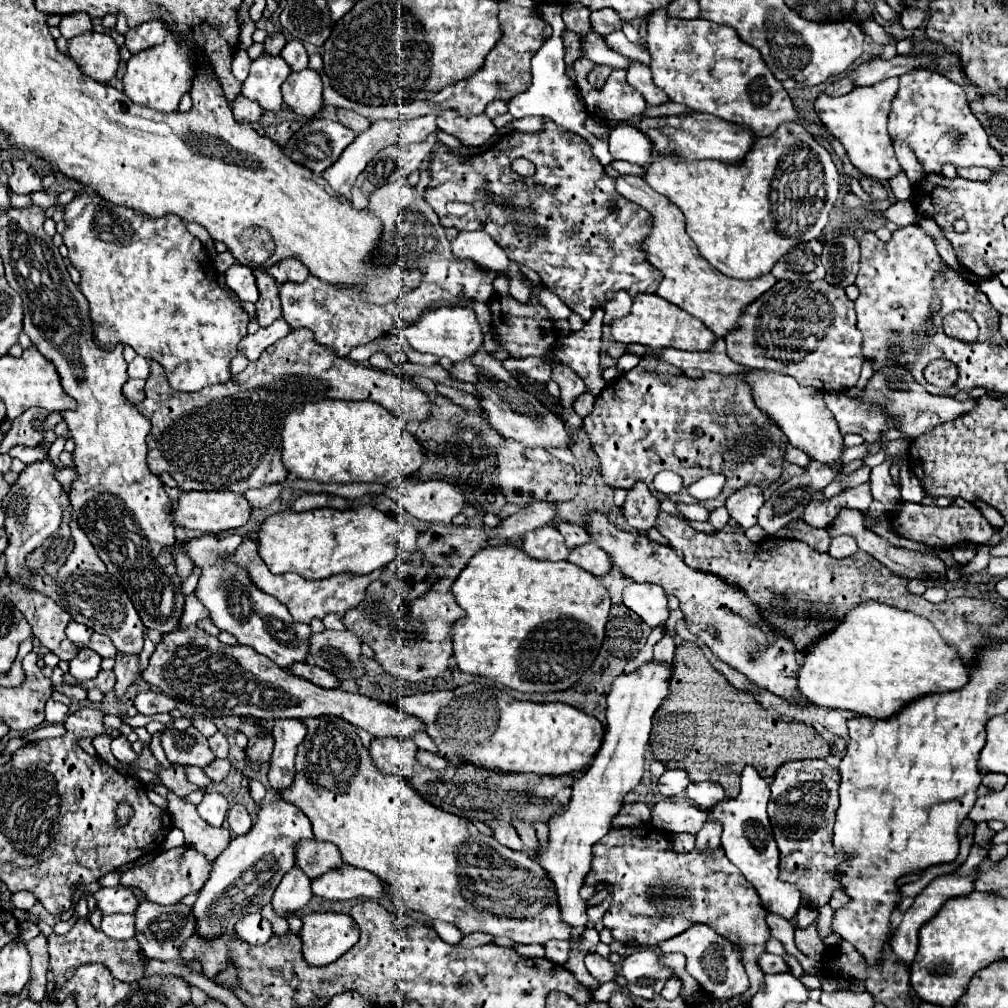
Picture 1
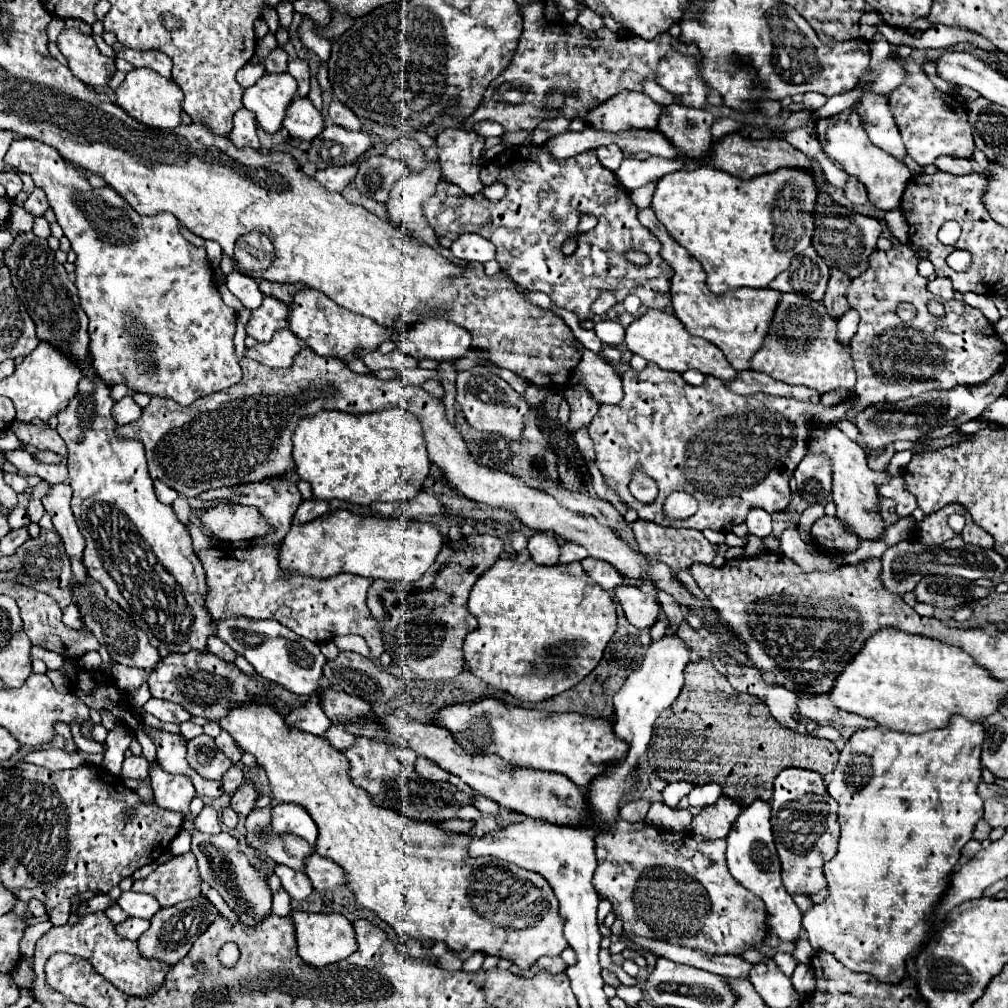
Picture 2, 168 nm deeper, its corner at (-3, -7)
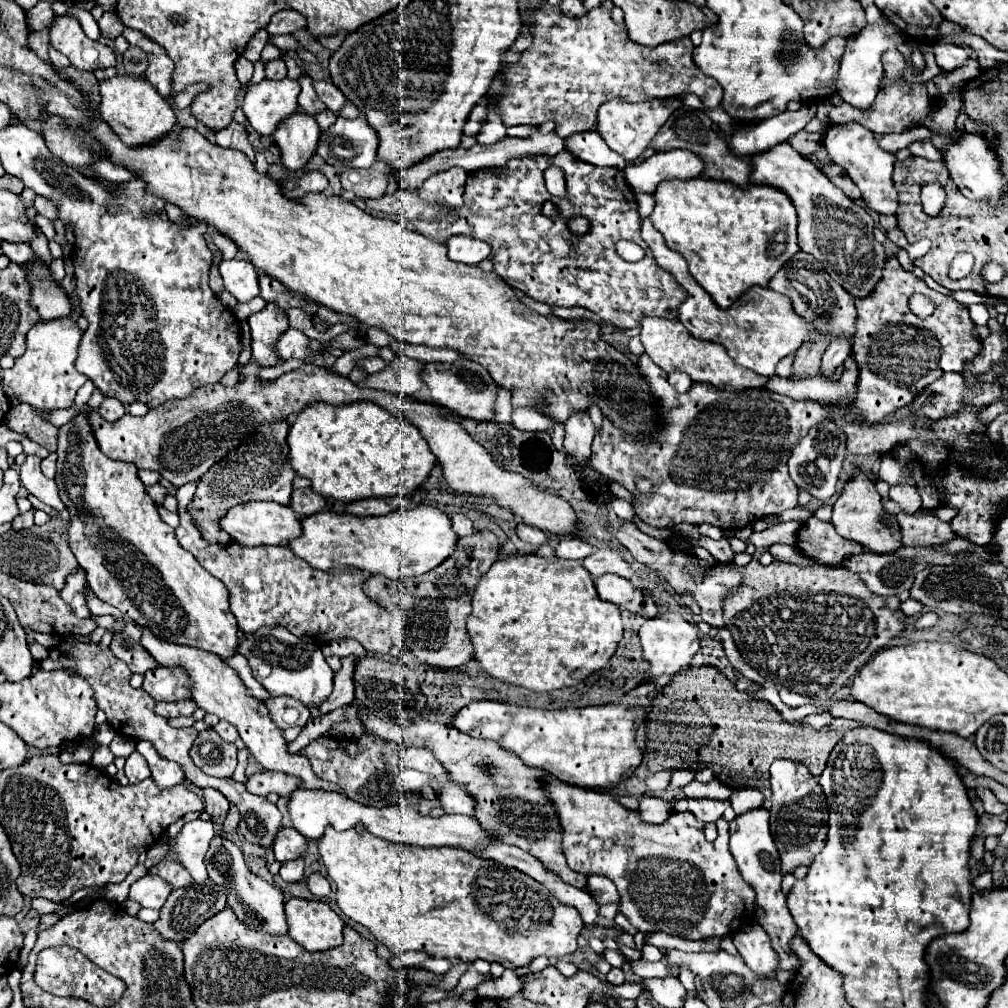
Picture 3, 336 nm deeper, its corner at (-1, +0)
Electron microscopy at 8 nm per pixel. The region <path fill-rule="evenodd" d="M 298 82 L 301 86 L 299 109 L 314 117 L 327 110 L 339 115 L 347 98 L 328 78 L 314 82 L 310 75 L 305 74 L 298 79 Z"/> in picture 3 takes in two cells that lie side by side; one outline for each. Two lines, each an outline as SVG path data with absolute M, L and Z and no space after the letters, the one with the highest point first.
M303 75L298 79L301 86L301 92L299 94L299 109L309 114L310 116L316 117L322 111L329 110L326 105L319 100L316 92L313 88L313 80L310 75Z
M328 78L313 81L313 88L319 100L321 100L333 114L339 115L339 112L347 101L347 98L340 92L340 89Z

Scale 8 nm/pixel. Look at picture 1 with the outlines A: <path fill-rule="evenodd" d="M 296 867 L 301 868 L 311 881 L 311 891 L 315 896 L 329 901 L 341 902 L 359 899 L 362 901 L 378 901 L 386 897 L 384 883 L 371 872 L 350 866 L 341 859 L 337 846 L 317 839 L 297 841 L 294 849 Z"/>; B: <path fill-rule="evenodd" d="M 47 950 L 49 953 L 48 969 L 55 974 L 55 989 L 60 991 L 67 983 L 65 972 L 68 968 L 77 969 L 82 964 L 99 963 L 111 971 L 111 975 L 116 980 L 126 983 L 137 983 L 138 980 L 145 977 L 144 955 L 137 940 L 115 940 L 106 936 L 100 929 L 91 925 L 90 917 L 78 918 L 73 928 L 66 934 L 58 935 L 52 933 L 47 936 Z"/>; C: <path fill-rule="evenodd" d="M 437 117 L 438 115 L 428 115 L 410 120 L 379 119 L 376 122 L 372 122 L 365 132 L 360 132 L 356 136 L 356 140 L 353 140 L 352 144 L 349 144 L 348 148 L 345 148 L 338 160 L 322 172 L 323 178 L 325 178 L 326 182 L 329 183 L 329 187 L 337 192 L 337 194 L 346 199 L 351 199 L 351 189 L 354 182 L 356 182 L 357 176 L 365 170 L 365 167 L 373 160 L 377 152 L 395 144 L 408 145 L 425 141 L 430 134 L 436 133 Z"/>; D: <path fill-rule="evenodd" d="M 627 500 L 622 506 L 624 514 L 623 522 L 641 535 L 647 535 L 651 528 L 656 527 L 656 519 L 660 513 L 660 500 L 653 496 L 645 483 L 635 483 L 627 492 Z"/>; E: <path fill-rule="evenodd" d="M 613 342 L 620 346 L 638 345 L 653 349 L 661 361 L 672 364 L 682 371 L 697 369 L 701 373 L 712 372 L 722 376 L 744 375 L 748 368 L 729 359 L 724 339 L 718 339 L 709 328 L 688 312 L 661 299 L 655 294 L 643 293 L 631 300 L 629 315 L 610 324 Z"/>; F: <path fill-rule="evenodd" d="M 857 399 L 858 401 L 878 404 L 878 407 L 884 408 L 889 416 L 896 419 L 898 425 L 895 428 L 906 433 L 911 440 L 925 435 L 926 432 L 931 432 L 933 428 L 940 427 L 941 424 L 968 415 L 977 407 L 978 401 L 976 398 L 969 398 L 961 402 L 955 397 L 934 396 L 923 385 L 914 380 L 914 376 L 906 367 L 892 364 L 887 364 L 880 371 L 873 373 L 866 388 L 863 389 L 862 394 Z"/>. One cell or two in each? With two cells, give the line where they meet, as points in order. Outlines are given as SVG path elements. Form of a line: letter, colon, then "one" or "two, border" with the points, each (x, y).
A: two, border (346, 864), (329, 868), (312, 879)
B: one
C: one
D: one
E: two, border (718, 339), (708, 351), (687, 351), (668, 347), (657, 352)
F: one

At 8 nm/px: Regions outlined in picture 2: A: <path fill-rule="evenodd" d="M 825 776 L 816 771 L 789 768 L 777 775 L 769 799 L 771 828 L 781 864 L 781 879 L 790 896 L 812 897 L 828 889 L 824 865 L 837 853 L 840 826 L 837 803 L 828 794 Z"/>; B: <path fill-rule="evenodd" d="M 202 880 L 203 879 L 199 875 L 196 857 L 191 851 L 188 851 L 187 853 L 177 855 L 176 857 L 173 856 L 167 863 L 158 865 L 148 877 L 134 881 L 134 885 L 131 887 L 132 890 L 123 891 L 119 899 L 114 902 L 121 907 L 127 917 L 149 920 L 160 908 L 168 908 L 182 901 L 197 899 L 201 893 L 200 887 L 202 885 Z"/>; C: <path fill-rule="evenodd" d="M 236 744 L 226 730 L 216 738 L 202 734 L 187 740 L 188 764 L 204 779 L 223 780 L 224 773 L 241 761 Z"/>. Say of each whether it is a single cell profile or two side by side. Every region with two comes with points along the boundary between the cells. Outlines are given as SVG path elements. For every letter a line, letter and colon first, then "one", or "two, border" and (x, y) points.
A: one
B: two, border (132, 890), (149, 894), (161, 907)
C: two, border (215, 738), (215, 746), (233, 764)

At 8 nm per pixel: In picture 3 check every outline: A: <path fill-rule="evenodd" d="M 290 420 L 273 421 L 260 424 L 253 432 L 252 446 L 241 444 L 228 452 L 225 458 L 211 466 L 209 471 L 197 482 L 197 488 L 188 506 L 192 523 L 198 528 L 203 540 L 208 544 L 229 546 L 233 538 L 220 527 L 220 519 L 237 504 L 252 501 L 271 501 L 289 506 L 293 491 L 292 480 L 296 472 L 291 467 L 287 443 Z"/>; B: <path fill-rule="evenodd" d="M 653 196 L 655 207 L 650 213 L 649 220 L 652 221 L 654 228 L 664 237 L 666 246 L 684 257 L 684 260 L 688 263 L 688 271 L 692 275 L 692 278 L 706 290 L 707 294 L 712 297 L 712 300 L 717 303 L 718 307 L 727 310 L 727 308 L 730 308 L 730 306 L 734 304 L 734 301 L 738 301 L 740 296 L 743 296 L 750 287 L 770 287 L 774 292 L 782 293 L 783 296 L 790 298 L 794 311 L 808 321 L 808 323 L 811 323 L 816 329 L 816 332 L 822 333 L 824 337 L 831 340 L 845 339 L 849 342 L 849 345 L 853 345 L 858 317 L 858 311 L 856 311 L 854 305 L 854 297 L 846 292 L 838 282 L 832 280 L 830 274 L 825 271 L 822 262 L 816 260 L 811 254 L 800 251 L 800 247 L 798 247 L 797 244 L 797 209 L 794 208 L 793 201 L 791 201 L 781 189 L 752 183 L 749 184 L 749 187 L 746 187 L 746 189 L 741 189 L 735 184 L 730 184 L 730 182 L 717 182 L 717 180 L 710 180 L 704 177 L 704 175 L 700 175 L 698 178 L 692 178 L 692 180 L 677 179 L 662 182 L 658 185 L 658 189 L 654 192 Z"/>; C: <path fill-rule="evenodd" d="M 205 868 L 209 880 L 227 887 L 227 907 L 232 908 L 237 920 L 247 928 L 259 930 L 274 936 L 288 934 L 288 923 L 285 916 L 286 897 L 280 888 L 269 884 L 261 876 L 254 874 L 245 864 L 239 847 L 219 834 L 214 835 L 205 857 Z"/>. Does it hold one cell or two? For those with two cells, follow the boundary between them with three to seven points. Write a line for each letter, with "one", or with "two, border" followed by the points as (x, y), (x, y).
A: one
B: two, border (799, 251), (773, 276), (768, 283), (769, 286)
C: one

